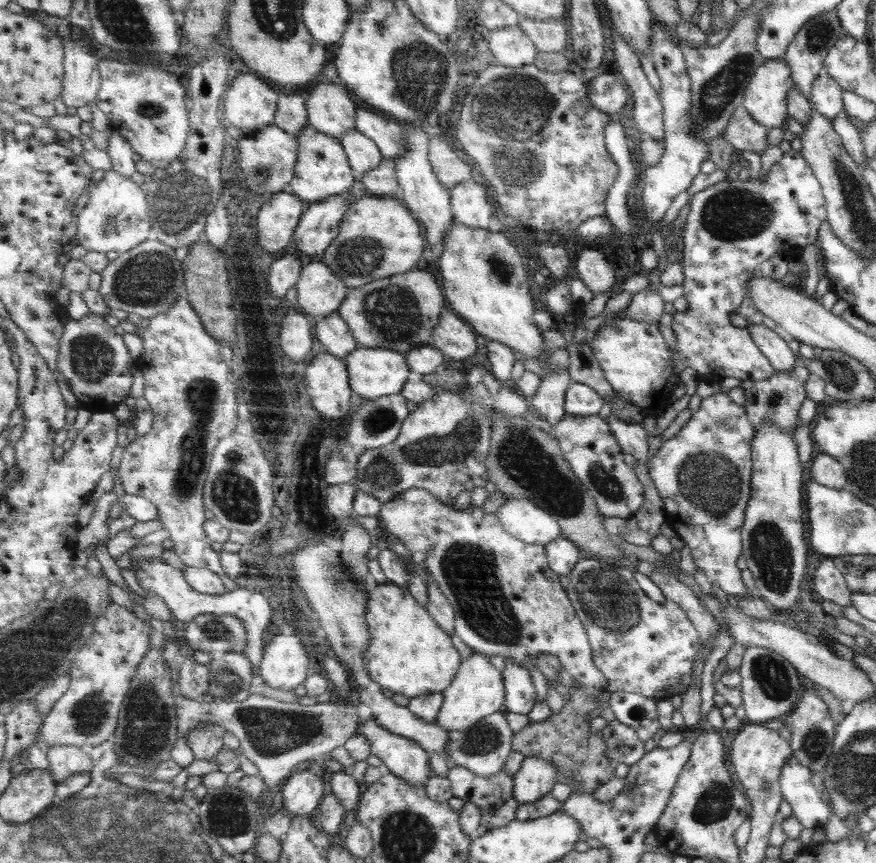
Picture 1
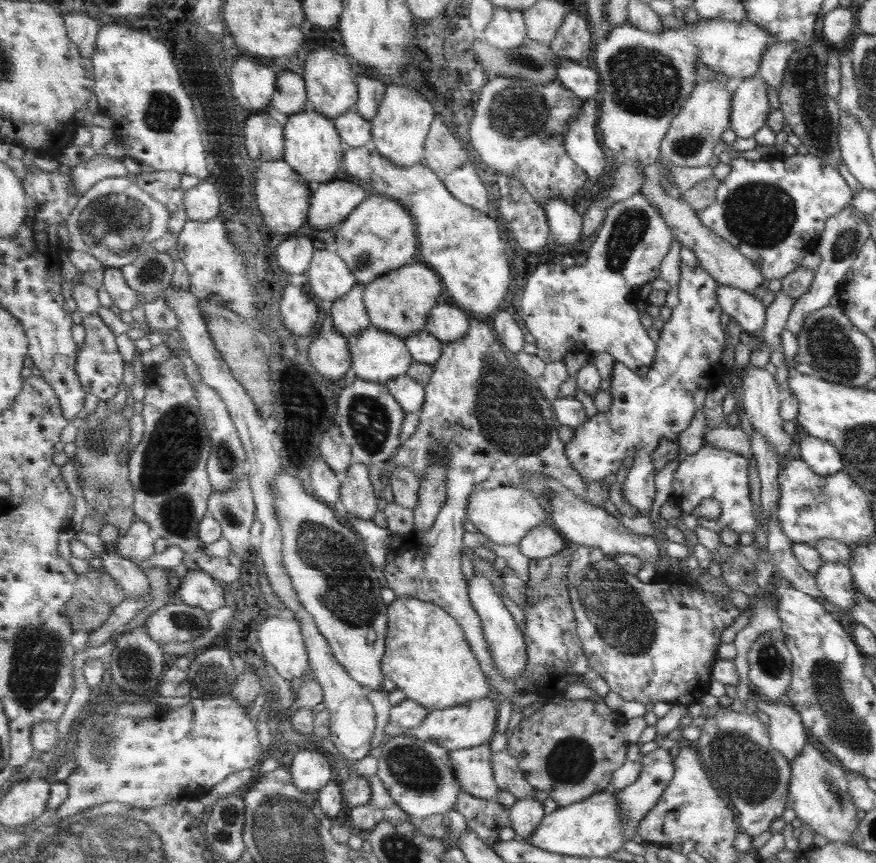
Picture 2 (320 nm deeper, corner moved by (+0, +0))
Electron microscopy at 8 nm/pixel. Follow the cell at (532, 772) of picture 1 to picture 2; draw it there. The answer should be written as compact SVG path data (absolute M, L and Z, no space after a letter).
M536 796L519 798L510 808L511 827L516 837L527 838L534 834L544 818L545 806Z

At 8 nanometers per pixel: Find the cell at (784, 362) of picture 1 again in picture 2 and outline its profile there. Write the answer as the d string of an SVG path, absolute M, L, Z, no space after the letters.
M723 284L715 288L715 297L721 312L739 324L743 336L764 327L766 309L764 299Z

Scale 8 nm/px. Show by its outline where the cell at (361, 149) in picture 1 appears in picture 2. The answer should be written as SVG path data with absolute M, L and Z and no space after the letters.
M349 109L335 120L339 134L346 147L368 147L373 145L372 123L355 109Z

